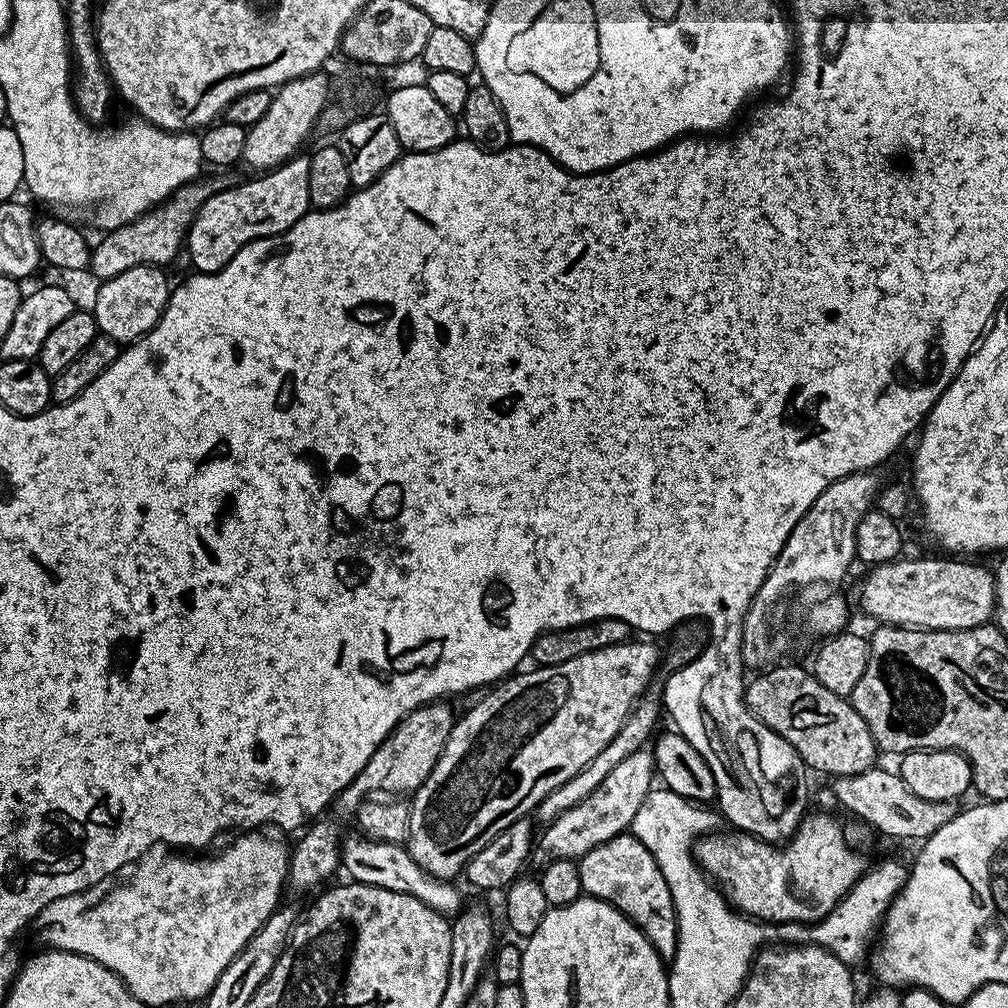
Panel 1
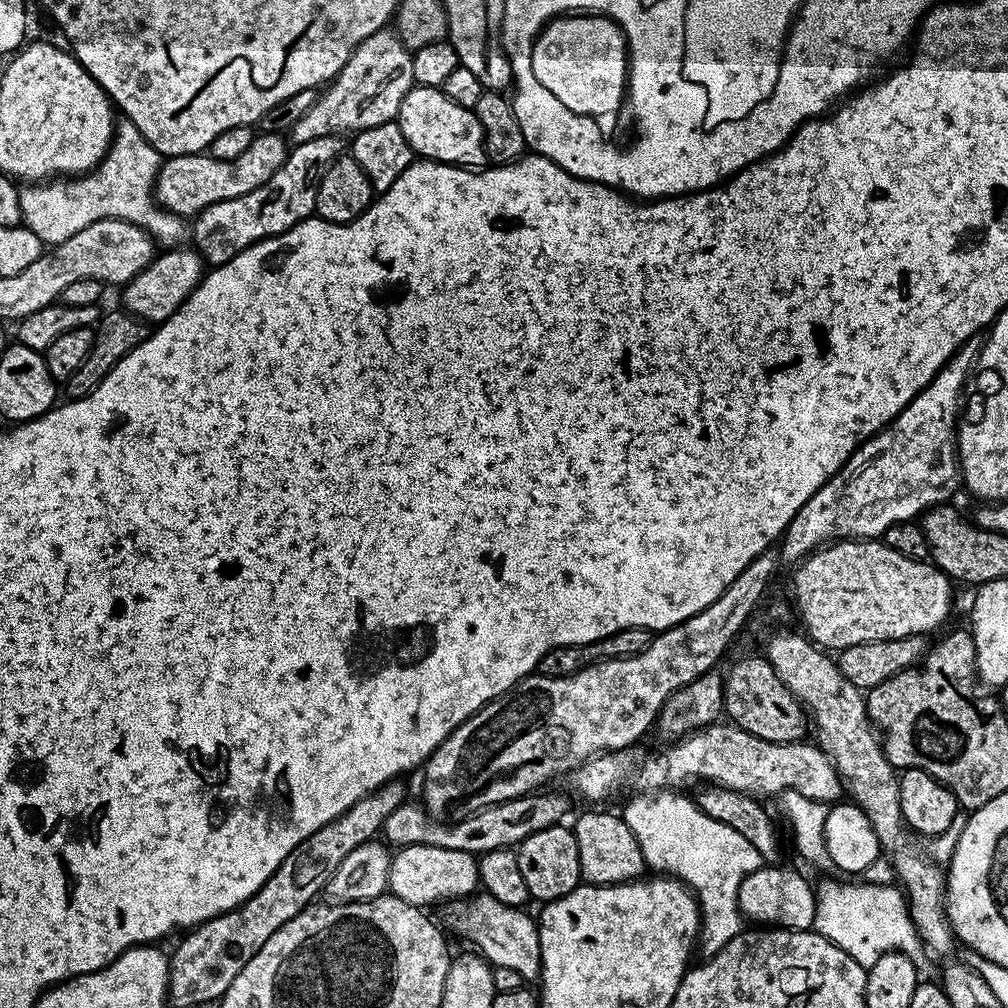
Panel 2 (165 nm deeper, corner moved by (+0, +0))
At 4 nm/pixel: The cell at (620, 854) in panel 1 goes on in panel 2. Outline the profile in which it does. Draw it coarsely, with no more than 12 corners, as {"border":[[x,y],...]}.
{"border":[[584,812],[574,823],[580,878],[643,877],[638,838],[623,815]]}

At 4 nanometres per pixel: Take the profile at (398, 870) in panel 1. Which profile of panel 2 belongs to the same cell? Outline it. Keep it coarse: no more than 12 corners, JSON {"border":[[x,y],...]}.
{"border":[[487,894],[445,903],[448,923],[493,968],[542,970],[540,926]]}

